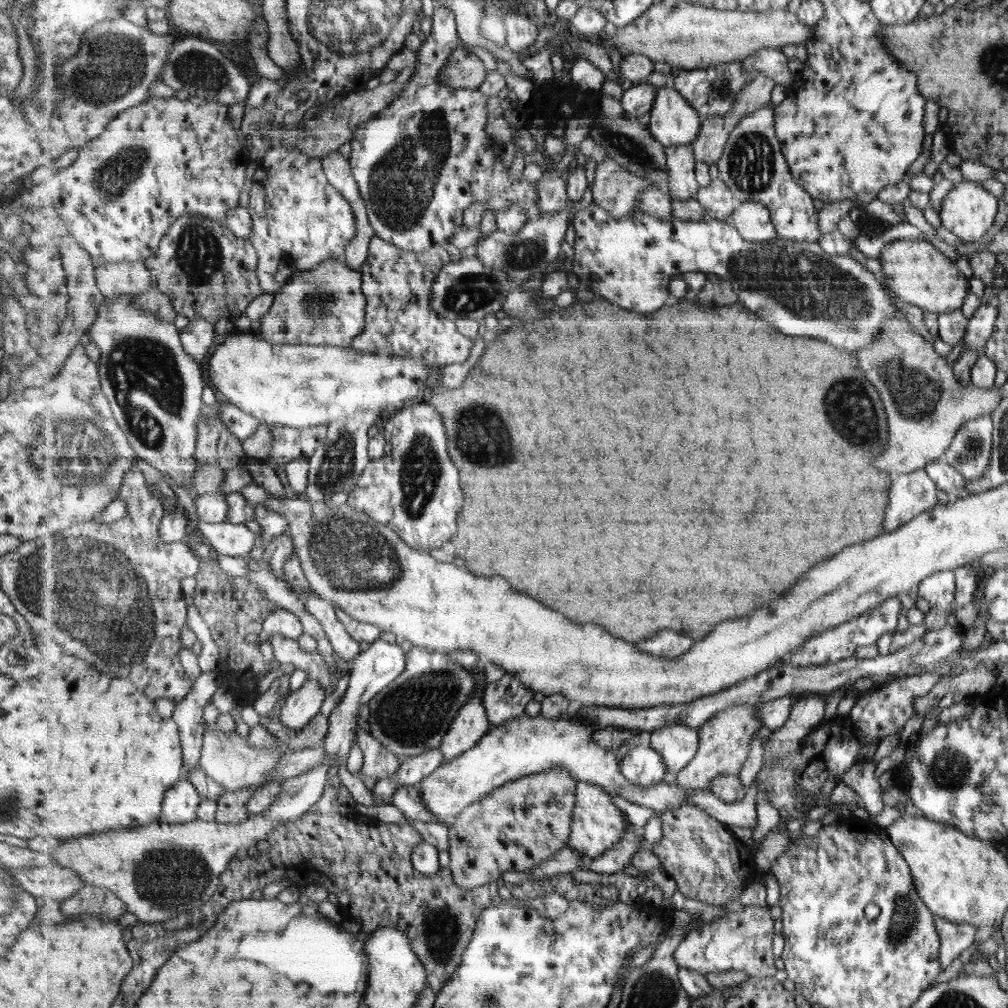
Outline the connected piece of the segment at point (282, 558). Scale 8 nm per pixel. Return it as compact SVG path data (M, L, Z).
M291 533L280 535L275 538L265 548L255 548L249 555L249 558L257 559L258 561L267 561L273 569L273 572L283 579L287 586L292 590L292 586L286 580L286 572L284 570L287 559L295 552L294 539Z

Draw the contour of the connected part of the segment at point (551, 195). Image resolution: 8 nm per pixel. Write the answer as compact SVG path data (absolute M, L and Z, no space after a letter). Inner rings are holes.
M553 173L543 175L536 181L541 211L539 214L561 212L565 206L567 207L567 200L570 201L567 183L568 181L563 180L561 175Z

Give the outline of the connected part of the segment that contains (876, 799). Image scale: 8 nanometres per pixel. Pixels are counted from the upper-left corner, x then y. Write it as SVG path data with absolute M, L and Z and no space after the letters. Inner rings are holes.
M861 762L837 778L858 794L860 804L866 808L870 817L881 814L885 808L883 788L876 770L876 762Z

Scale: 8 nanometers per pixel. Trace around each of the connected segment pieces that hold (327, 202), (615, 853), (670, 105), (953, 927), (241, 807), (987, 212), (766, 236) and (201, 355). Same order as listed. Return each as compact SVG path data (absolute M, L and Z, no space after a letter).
M275 145L261 161L250 189L248 210L254 220L254 231L249 239L259 255L258 275L262 289L276 294L298 272L313 270L326 260L337 260L346 254L347 245L357 236L358 221L353 206L335 185L330 183L324 171L322 159L310 157L299 146Z
M628 822L625 836L619 841L619 844L616 844L615 848L589 860L590 870L599 874L622 872L623 868L631 865L633 854L639 850L639 842L641 842L641 838L637 836L635 828Z
M673 85L661 87L649 114L649 129L666 148L693 144L702 130L703 118Z
M935 918L941 944L939 944L938 960L945 969L958 955L975 941L975 927L966 923L951 924L943 918Z
M253 787L241 791L226 791L218 803L216 820L221 824L241 824L250 818L248 804L256 791Z
M960 181L944 196L937 210L941 225L962 242L975 242L991 228L997 212L997 198L976 181Z
M755 202L738 203L730 220L748 241L763 243L778 237L778 229L775 228L770 208L766 205Z
M202 317L189 320L189 323L181 329L181 337L184 348L195 360L209 358L220 340L215 334L214 324Z

